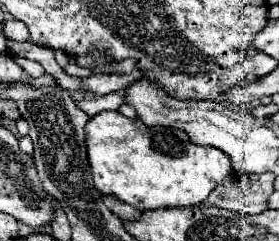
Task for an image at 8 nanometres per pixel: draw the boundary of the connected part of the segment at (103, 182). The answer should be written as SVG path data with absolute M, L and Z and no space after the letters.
M104 111L86 123L86 155L94 187L138 211L194 207L232 171L230 157L214 147L196 145L180 129L142 127L138 119Z

